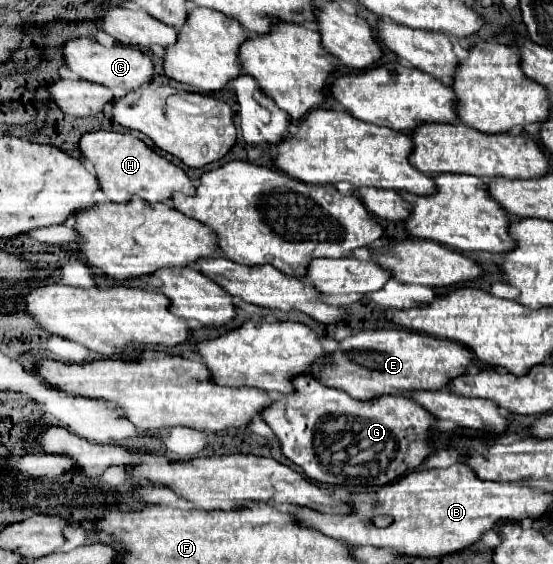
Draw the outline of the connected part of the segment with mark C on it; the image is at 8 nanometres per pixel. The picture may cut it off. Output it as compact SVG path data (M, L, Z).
M75 39L71 43L67 43L63 47L63 59L65 65L77 73L81 79L105 85L113 91L119 93L129 93L139 89L145 83L151 83L153 79L153 61L147 55L147 51L139 51L135 47L123 47L123 45L115 45L115 47L105 47L97 41L89 41L89 39Z

